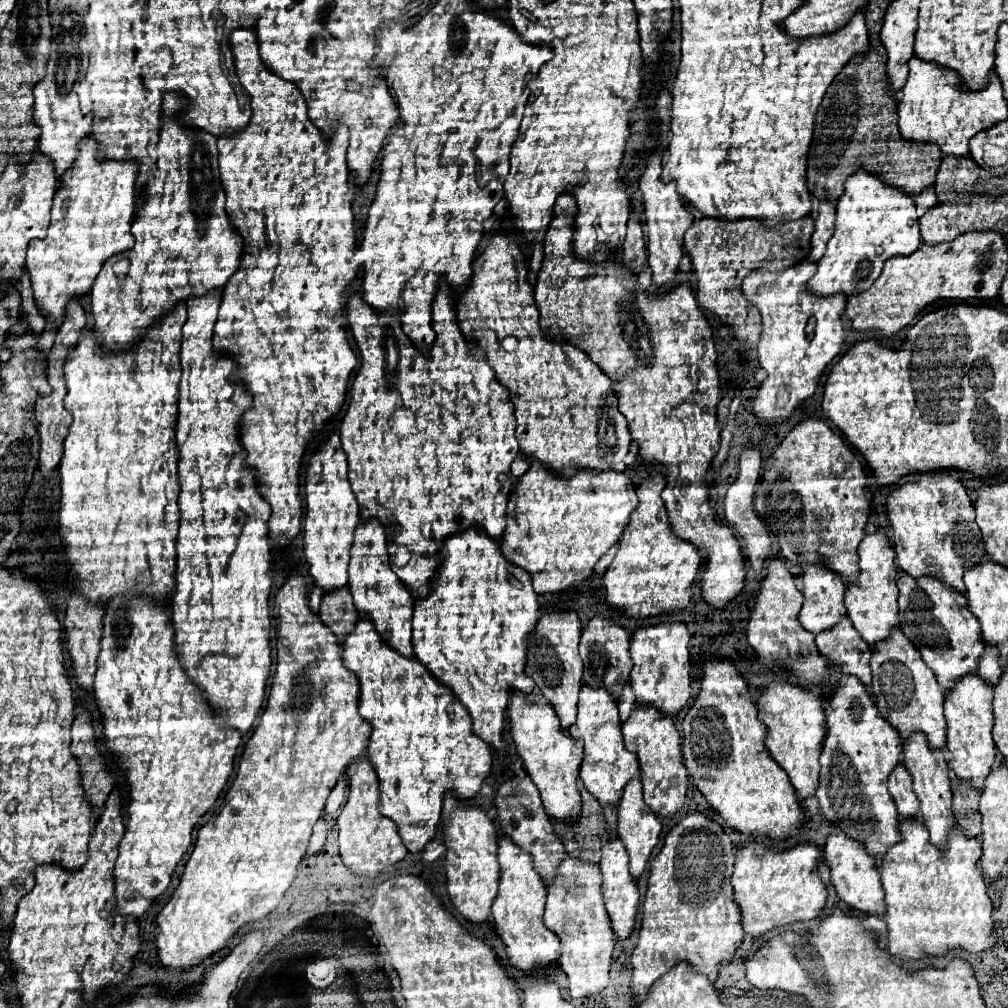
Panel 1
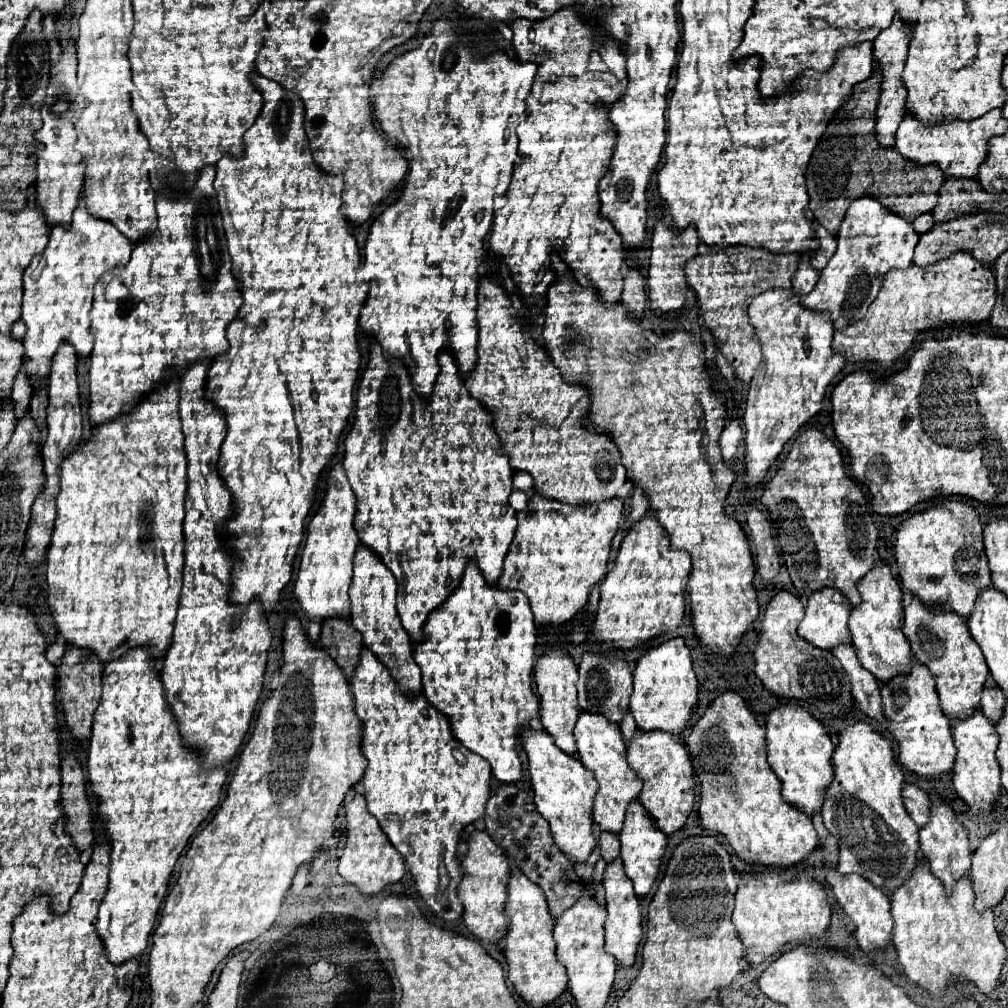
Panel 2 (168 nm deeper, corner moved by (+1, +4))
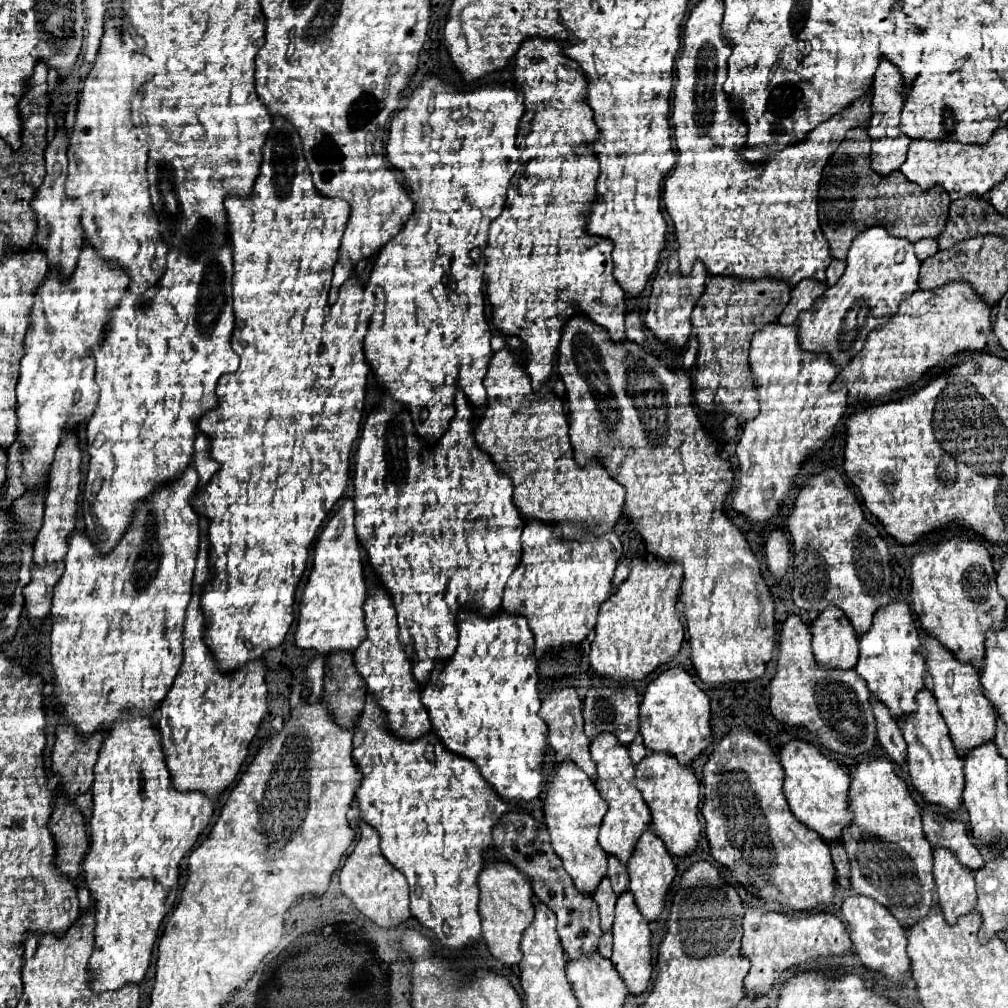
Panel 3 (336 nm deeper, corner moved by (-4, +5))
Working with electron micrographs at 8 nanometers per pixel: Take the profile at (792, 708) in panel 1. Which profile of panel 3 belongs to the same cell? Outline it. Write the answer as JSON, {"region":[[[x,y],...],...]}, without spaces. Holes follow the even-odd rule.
{"region":[[[792,738],[782,746],[780,764],[786,772],[784,794],[792,814],[802,824],[816,830],[826,842],[836,842],[842,834],[842,828],[848,826],[848,818],[852,818],[852,814],[848,814],[848,804],[846,804],[848,774],[844,772],[842,764],[838,764],[830,756],[824,756],[820,748],[800,738]]]}

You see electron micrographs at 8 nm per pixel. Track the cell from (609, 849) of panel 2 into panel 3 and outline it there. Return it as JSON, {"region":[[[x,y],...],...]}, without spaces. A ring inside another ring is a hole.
{"region":[[[608,856],[608,878],[612,882],[612,888],[616,894],[624,892],[628,888],[628,870],[626,864],[622,864],[616,856]]]}

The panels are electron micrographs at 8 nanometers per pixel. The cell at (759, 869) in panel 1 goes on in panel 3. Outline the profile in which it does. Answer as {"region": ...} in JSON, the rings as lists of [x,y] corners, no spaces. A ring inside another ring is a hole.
{"region":[[[746,910],[742,918],[742,956],[748,956],[752,966],[744,978],[746,992],[750,996],[760,996],[770,990],[774,980],[788,968],[804,966],[814,956],[822,954],[844,954],[852,948],[850,936],[842,920],[832,912],[806,912],[806,914],[782,914],[782,912],[762,912]]]}

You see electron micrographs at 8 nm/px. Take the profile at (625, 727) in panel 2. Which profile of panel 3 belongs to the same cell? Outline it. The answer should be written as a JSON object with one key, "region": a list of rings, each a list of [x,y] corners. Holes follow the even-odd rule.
{"region":[[[636,734],[636,738],[634,738],[634,740],[632,740],[632,744],[630,744],[630,758],[632,758],[632,762],[634,762],[634,764],[638,764],[646,754],[648,754],[648,748],[644,746],[642,736],[640,736],[640,734]]]}

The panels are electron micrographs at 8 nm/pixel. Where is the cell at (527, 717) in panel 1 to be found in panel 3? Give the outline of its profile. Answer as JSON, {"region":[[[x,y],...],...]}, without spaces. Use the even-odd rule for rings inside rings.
{"region":[[[564,760],[548,772],[548,792],[544,798],[544,822],[550,830],[550,844],[564,862],[564,870],[572,876],[576,888],[592,894],[606,876],[606,852],[598,842],[600,822],[606,814],[606,802],[594,782],[572,762]]]}

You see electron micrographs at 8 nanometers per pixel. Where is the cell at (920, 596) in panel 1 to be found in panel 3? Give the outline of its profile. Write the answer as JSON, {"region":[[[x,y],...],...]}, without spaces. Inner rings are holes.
{"region":[[[928,632],[922,634],[920,642],[922,642],[922,648],[926,650],[926,666],[934,682],[932,692],[938,700],[940,714],[950,730],[950,736],[958,754],[960,756],[968,754],[968,750],[972,750],[974,746],[980,746],[980,742],[992,740],[996,734],[996,726],[994,726],[996,714],[994,714],[992,702],[984,696],[984,688],[980,684],[980,670],[972,666],[970,662],[956,660],[956,656],[950,650],[946,650]]]}

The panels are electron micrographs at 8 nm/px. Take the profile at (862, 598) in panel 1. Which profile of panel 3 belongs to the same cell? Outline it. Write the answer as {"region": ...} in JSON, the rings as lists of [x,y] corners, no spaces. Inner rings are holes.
{"region":[[[892,600],[874,614],[874,624],[860,636],[860,658],[856,672],[866,680],[870,692],[882,700],[894,718],[916,712],[916,692],[924,686],[924,654],[912,610],[906,602]]]}

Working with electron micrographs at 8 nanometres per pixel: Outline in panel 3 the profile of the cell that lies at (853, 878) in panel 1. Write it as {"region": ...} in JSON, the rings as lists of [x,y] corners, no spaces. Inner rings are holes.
{"region":[[[848,896],[842,904],[842,914],[850,926],[852,948],[860,956],[862,964],[870,970],[882,972],[886,978],[894,982],[904,982],[904,974],[910,970],[910,958],[906,954],[906,930],[904,926],[892,916],[886,906],[878,904],[874,898],[868,896]]]}

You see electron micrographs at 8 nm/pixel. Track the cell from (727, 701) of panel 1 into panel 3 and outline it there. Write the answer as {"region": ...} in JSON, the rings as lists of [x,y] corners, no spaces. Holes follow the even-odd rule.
{"region":[[[732,728],[716,744],[704,766],[704,806],[702,816],[706,820],[706,836],[710,840],[710,854],[722,866],[730,868],[738,884],[746,886],[764,900],[778,900],[788,910],[822,910],[832,902],[836,870],[832,866],[828,844],[796,820],[790,812],[786,796],[782,792],[784,770],[770,744],[758,736],[752,728]]]}

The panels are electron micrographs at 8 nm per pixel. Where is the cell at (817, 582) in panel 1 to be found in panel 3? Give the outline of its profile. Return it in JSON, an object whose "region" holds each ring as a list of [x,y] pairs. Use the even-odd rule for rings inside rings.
{"region":[[[830,604],[812,622],[812,650],[820,666],[852,668],[858,654],[858,634],[846,614]]]}

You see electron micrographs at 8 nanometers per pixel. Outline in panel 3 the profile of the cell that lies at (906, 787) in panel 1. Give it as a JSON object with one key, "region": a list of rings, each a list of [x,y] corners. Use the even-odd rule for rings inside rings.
{"region":[[[922,812],[922,822],[924,834],[932,846],[948,846],[956,854],[956,858],[960,858],[960,862],[972,870],[984,864],[978,848],[972,846],[964,822],[950,820],[942,814],[932,812]]]}

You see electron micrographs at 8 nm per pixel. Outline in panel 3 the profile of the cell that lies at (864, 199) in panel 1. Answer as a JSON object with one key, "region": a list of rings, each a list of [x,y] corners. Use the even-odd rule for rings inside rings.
{"region":[[[868,226],[852,240],[842,278],[816,298],[810,310],[798,314],[800,344],[804,344],[804,350],[828,352],[836,368],[844,368],[852,354],[860,352],[872,326],[878,324],[878,318],[872,316],[878,300],[886,300],[890,310],[896,312],[904,296],[918,288],[918,270],[920,260],[908,238],[896,238],[884,226]]]}

